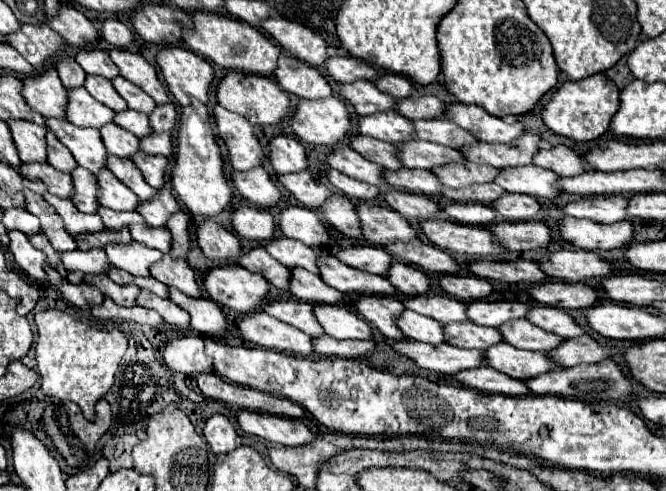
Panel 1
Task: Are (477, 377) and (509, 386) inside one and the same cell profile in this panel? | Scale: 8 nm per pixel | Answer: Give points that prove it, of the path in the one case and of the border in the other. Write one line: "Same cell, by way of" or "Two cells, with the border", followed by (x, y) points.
Same cell, by way of (489, 375)

